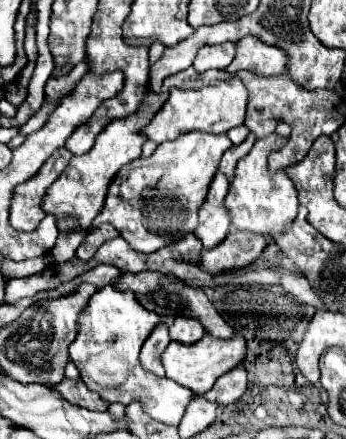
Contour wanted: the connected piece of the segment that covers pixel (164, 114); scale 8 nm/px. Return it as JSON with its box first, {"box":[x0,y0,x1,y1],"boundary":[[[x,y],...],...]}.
{"box":[145,79,247,145],"boundary":[[[239,79],[219,81],[213,87],[203,89],[171,89],[169,99],[163,103],[163,107],[157,111],[157,115],[151,119],[151,123],[145,127],[145,137],[155,141],[157,145],[169,139],[177,139],[181,133],[189,131],[205,131],[205,133],[227,133],[229,129],[243,125],[247,109],[247,89]]]}

